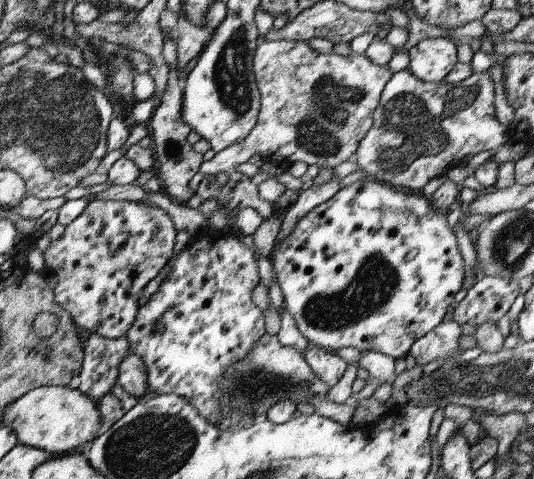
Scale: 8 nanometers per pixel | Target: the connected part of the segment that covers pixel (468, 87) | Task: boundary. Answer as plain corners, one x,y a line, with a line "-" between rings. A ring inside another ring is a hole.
408,70
396,72
390,82
386,82
378,106
372,112
372,126
364,134
362,142
358,142
356,150
356,166
364,174
368,174
370,180
386,186
400,186
402,190
408,188
408,192
422,192
424,186
432,178
446,176
452,168
458,168
466,156
476,156
480,152
502,148
508,142
508,128
504,128
496,120
494,110
494,84
490,80
490,74
472,74
470,78
448,84
444,80
436,84
422,84
418,82

